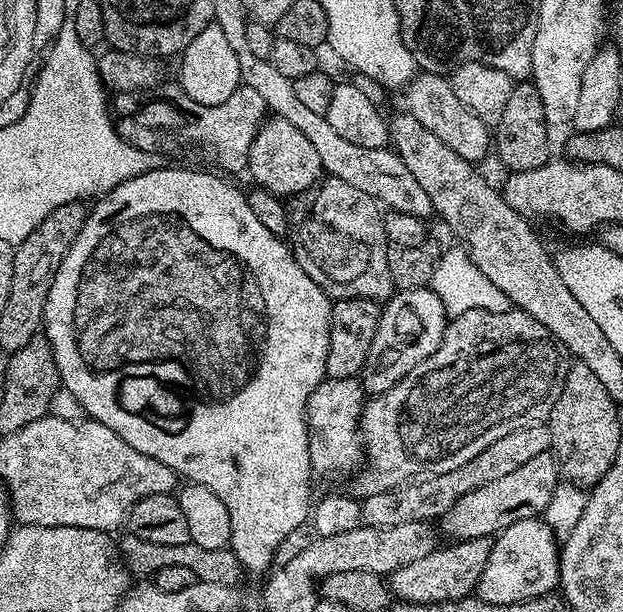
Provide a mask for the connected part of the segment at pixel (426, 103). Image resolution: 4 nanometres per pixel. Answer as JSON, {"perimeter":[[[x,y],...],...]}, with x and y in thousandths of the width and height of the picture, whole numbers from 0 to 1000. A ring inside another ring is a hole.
{"perimeter":[[[666,121],[650,144],[648,154],[652,154],[650,180],[655,186],[668,191],[668,198],[674,198],[681,211],[700,217],[700,224],[706,224],[706,230],[713,230],[713,237],[719,237],[726,250],[738,250],[738,257],[762,270],[772,268],[772,260],[785,247],[788,252],[788,209],[777,198],[770,198],[770,191],[764,191],[764,185],[758,185],[758,178],[751,178],[745,165],[738,165],[732,152],[726,152],[722,131],[716,123]]]}

